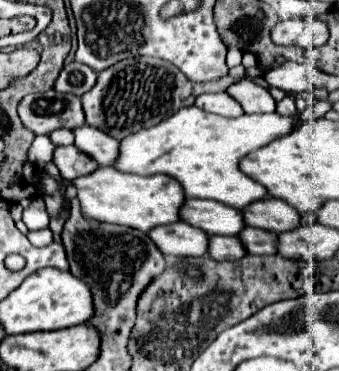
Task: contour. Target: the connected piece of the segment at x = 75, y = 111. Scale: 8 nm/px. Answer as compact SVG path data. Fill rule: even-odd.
M56 90L24 96L18 114L22 124L34 134L50 134L58 128L80 128L86 122L80 98Z

